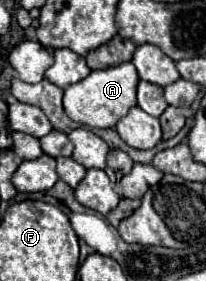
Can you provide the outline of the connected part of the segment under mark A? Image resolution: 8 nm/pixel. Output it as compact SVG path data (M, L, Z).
M124 62L106 70L94 70L90 76L64 90L64 110L74 122L86 124L90 128L114 128L118 120L136 106L138 80L140 78L132 62Z

